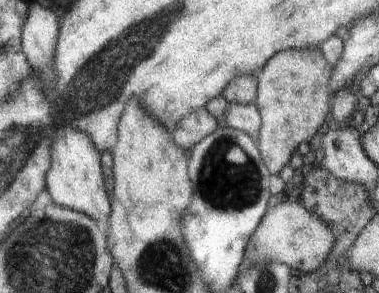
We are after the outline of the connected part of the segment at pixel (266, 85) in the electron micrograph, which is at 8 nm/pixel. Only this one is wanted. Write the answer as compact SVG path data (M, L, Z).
M315 47L283 50L275 54L259 74L255 106L261 114L261 128L255 139L261 160L270 174L278 175L301 142L312 143L328 126L332 92L329 89L331 66Z

